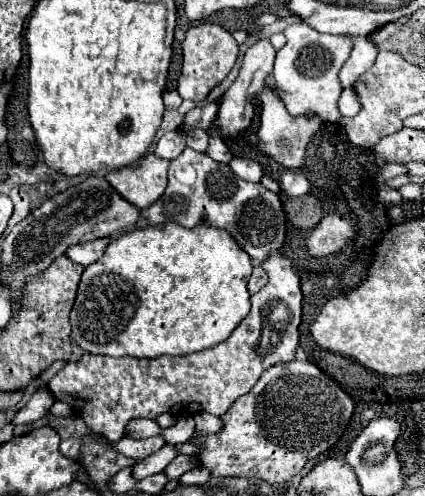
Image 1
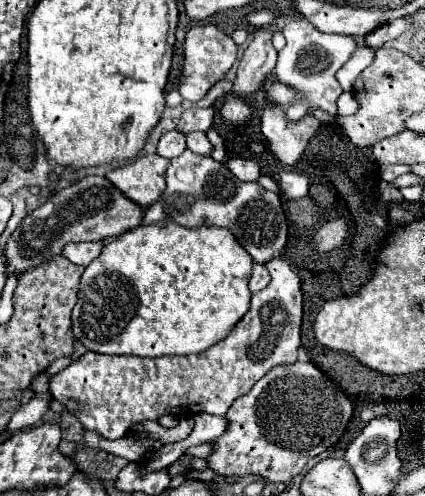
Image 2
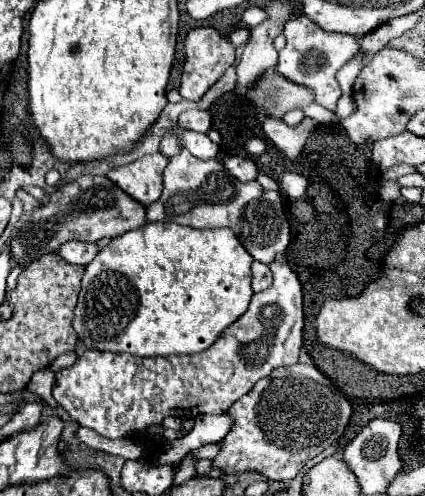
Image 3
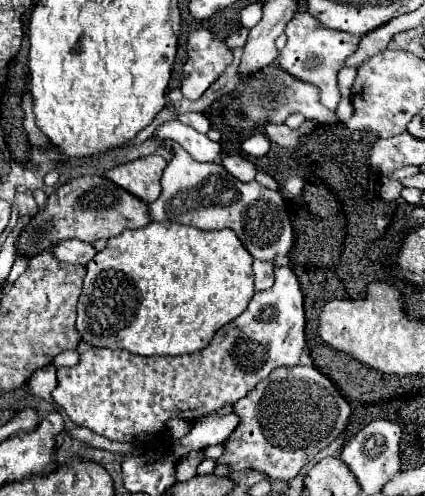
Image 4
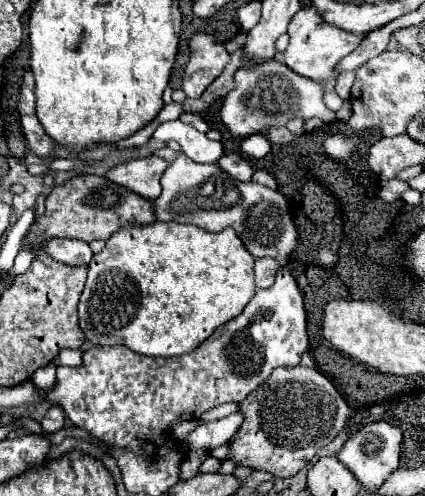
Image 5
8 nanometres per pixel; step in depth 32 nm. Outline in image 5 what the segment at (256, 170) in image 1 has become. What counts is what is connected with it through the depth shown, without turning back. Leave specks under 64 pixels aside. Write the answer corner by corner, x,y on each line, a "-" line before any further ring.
224,154
224,156
218,160
218,164
222,164
222,168
224,168
230,176
234,176
236,180
240,180
240,182
250,182
250,180
252,180
254,168
252,168
242,156
238,156
238,154

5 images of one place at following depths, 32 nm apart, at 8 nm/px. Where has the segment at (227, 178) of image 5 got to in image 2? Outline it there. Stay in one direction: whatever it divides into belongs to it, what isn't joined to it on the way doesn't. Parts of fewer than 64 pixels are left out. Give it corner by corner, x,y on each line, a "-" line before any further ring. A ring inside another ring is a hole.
184,150
180,156
170,160
166,172
166,190
162,196
144,210
142,226
156,222
176,222
180,226
220,226
228,228
240,246
258,262
264,264
280,254
286,246
288,224
286,214
282,210
280,196
276,192
264,190
258,182
242,182
234,174
230,174
224,162
216,162
210,156
194,154
192,150
-
182,168
194,170
194,180
182,182
176,172

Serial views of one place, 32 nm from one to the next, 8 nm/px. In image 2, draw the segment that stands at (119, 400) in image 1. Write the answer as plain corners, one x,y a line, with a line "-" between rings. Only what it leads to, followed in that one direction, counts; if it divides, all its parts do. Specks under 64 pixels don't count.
274,258
264,264
270,272
270,284
252,294
252,306
248,314
236,324
236,328
222,342
200,354
188,356
162,356
162,358
136,358
136,356
104,356
96,352
86,352
82,358
68,364
50,380
50,394
54,400
62,402
70,414
80,418
84,428
98,432
102,438
122,438
130,432
132,424
142,420
158,420
164,414
176,412
208,412
224,416
232,402
246,392
274,366
292,364
298,360
300,346
300,324
302,324
302,290
300,278
292,272
286,258

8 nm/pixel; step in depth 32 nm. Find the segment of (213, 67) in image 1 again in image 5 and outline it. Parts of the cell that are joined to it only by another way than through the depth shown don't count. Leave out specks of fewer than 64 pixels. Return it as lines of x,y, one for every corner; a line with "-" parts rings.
198,32
190,38
190,62
184,70
182,90
186,98
200,98
202,92
222,74
230,62
224,44
216,42
210,34

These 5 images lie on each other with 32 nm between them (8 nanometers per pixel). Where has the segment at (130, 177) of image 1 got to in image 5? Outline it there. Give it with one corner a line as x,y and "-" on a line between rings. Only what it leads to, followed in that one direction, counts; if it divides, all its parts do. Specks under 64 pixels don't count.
152,154
146,158
136,158
124,164
118,164
106,172
106,178
132,190
138,196
144,196
146,200
156,200
162,192
160,178
166,170
166,160

